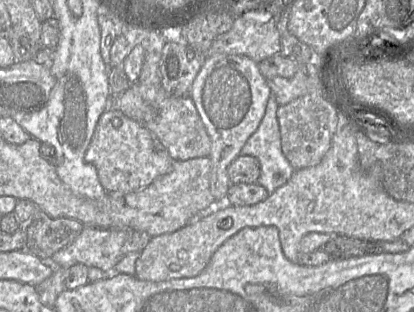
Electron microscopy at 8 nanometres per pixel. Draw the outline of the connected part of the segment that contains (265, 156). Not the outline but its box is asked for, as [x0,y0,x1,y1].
[240,93,295,195]

